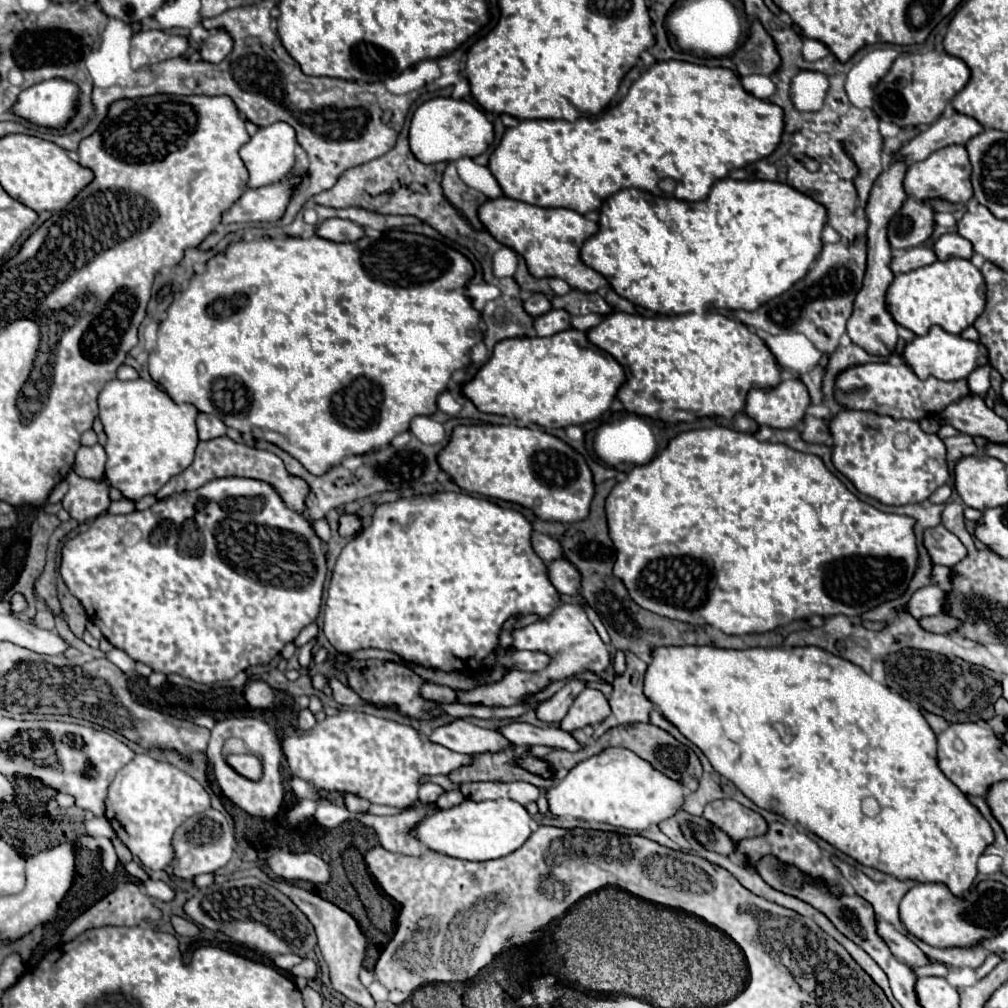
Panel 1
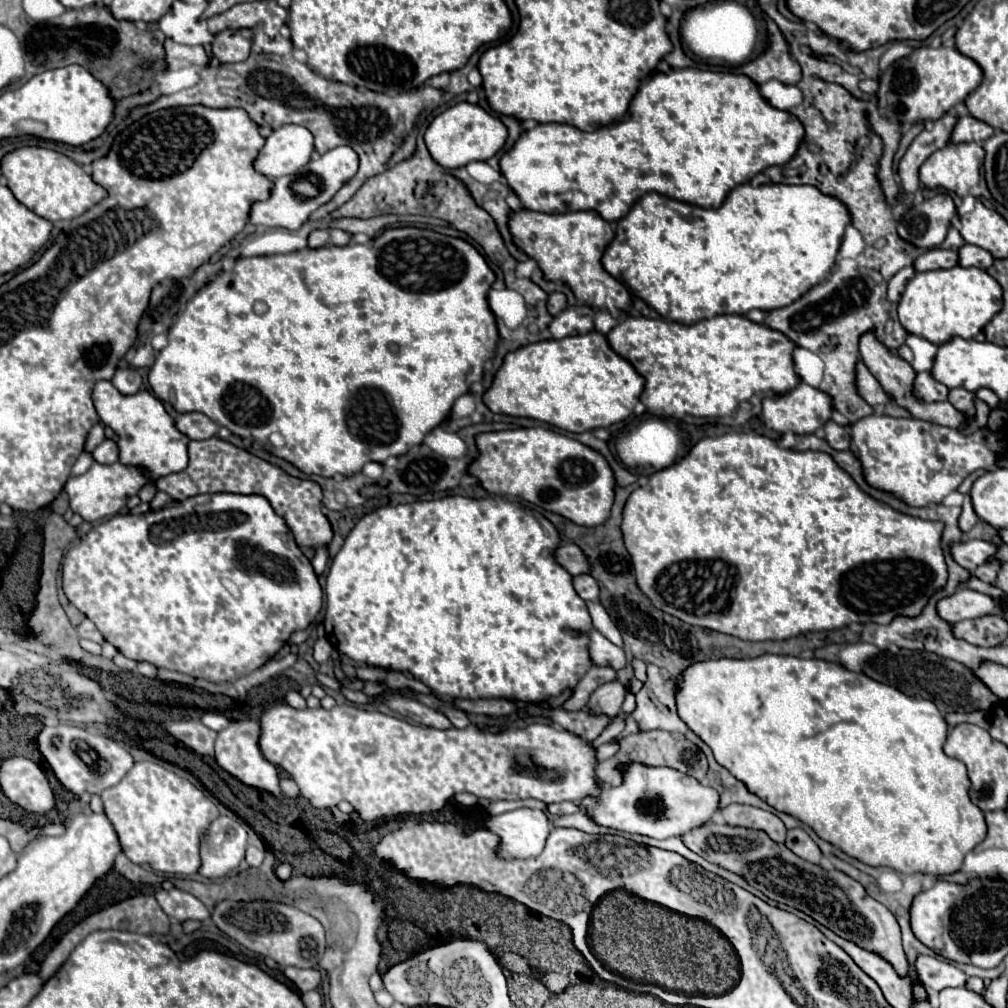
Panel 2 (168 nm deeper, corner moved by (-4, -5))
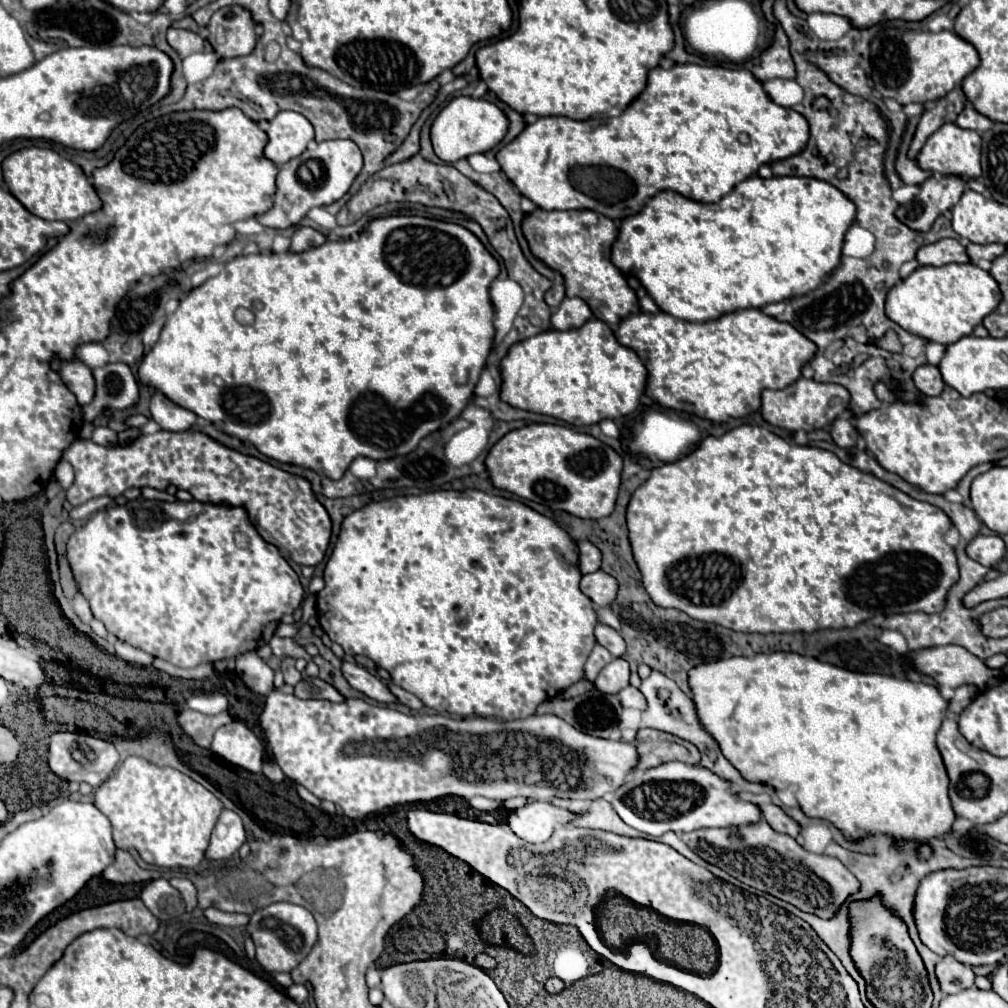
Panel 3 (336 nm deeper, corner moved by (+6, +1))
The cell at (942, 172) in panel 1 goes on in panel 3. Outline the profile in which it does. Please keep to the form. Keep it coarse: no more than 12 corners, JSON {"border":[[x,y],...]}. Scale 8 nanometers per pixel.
{"border":[[955,123],[917,155],[921,169],[979,179],[981,135]]}

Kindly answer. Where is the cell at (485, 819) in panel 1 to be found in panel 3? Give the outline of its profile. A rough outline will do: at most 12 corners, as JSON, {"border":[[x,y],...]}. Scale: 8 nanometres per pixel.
{"border":[[549,801],[513,811],[507,823],[529,843],[545,843],[577,813]]}

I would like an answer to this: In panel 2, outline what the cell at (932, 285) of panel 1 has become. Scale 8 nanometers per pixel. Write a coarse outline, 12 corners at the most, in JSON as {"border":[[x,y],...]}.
{"border":[[983,269],[915,273],[901,325],[933,345],[973,339],[1001,309]]}

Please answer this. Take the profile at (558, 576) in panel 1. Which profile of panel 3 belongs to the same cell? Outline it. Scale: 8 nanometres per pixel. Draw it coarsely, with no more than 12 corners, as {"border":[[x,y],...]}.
{"border":[[605,571],[583,575],[581,589],[597,607],[609,607],[619,583]]}

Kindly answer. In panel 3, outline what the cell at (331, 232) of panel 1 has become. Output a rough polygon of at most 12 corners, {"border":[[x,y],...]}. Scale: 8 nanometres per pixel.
{"border":[[299,227],[291,237],[291,253],[319,247],[327,241],[311,227]]}

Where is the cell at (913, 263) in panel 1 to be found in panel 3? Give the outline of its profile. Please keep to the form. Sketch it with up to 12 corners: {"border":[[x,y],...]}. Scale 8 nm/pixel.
{"border":[[941,239],[917,253],[921,265],[969,263],[965,245]]}

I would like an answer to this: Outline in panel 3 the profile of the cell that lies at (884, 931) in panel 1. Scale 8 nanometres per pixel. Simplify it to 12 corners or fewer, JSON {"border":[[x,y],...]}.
{"border":[[943,957],[937,977],[943,993],[975,985],[973,969]]}

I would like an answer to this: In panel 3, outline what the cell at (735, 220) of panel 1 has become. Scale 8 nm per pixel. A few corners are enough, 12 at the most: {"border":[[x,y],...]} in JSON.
{"border":[[813,177],[661,191],[611,261],[705,323],[813,291],[857,207]]}

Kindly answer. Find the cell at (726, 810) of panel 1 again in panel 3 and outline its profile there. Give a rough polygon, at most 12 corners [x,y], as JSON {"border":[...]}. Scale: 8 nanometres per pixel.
{"border":[[757,803],[779,833],[797,837],[801,825],[775,803]]}

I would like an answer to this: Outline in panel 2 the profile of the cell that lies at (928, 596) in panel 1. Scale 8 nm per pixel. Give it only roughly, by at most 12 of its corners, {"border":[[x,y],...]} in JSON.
{"border":[[957,589],[935,607],[947,623],[999,613],[991,597]]}

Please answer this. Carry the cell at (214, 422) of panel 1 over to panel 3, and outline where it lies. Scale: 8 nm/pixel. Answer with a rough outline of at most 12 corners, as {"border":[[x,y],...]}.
{"border":[[161,391],[151,395],[151,417],[165,431],[187,431],[197,419]]}

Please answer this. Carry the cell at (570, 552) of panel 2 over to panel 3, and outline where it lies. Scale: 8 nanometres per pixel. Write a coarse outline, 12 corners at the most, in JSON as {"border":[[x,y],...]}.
{"border":[[579,541],[581,573],[599,571],[601,551],[589,541]]}

